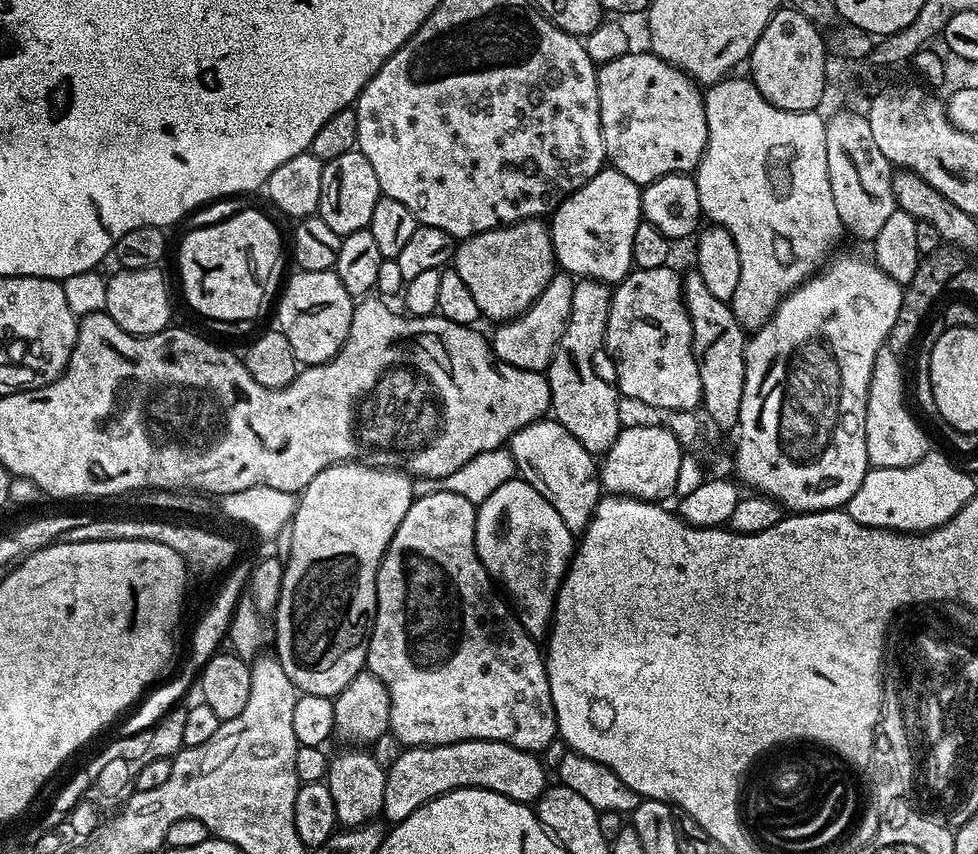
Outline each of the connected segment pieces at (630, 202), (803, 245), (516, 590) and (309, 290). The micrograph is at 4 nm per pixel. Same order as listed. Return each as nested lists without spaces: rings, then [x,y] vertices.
[[[605,166],[598,174],[594,174],[594,178],[590,178],[590,182],[571,192],[550,216],[552,245],[559,271],[566,272],[573,278],[600,280],[609,286],[619,284],[633,271],[634,230],[638,230],[642,223],[641,191],[641,185],[630,182],[626,174],[622,174],[617,168]]]
[[[732,74],[727,78],[711,85],[704,92],[704,105],[706,106],[706,130],[708,131],[708,141],[706,150],[700,159],[700,165],[696,167],[694,179],[698,186],[698,198],[700,199],[700,210],[705,217],[709,216],[712,224],[721,224],[734,238],[734,246],[738,246],[738,259],[742,262],[742,275],[738,278],[738,290],[734,290],[734,298],[730,301],[734,318],[746,330],[761,328],[774,314],[774,310],[784,300],[789,292],[793,292],[798,285],[803,284],[812,276],[815,276],[826,261],[833,255],[832,247],[836,244],[836,239],[842,233],[842,225],[838,218],[838,206],[834,206],[834,193],[830,191],[830,174],[826,166],[826,120],[819,111],[815,112],[791,112],[782,110],[762,96],[758,86],[752,84],[751,79],[744,80],[740,74]]]
[[[525,480],[502,482],[476,509],[474,542],[482,566],[506,593],[522,626],[534,638],[547,637],[556,595],[574,551],[574,533],[562,522],[562,514]]]
[[[335,270],[293,273],[284,284],[280,305],[276,308],[278,330],[290,342],[290,350],[294,350],[294,358],[301,365],[321,364],[340,353],[350,334],[354,298],[342,286],[342,278],[338,278]]]

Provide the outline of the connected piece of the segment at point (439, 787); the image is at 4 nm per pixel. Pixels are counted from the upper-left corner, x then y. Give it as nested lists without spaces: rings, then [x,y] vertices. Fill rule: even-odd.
[[[463,740],[429,748],[405,747],[401,752],[404,753],[386,768],[388,777],[382,816],[392,824],[410,818],[418,806],[459,788],[494,790],[506,798],[517,800],[519,804],[531,805],[540,799],[550,784],[537,753],[518,750],[518,746],[510,746],[506,742]]]

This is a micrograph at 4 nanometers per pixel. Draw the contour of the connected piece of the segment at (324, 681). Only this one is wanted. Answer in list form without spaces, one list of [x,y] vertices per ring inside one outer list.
[[[337,462],[330,465],[322,474],[318,474],[299,493],[296,500],[296,510],[290,523],[290,532],[292,530],[292,541],[288,544],[288,556],[284,566],[284,577],[282,578],[282,592],[278,598],[278,606],[274,613],[276,620],[276,649],[274,655],[279,660],[282,670],[286,670],[286,678],[294,682],[297,693],[300,694],[322,694],[323,696],[335,696],[340,693],[359,672],[365,671],[368,663],[368,638],[372,631],[372,620],[376,617],[376,575],[378,566],[382,562],[384,552],[390,546],[394,538],[394,530],[406,518],[406,510],[410,510],[412,501],[413,477],[407,472],[402,472],[394,468],[374,468],[371,464],[363,462]]]

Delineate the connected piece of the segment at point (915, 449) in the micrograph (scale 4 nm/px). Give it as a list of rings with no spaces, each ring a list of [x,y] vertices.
[[[895,352],[878,354],[872,371],[866,410],[866,454],[873,468],[905,468],[929,452],[928,436],[904,405],[904,368]]]

